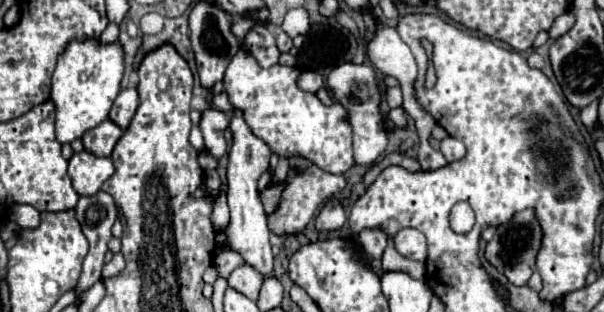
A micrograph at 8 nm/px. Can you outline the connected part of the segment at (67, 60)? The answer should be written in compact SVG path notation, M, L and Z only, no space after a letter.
M86 38L86 40L72 40L66 46L66 50L58 56L58 64L52 76L52 94L50 94L50 100L56 104L56 138L60 144L82 138L86 130L98 126L102 120L108 118L114 98L120 92L122 74L124 74L124 48L120 42L104 44L98 38Z

